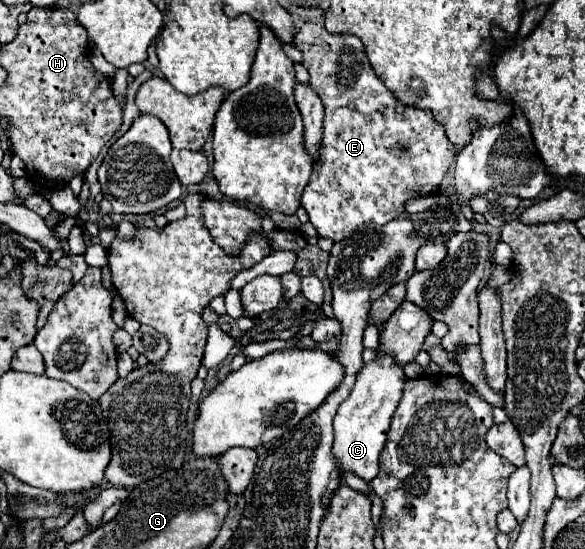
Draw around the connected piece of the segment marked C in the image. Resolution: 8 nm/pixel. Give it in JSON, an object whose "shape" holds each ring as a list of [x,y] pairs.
{"shape":[[[377,356],[367,362],[357,374],[357,382],[349,394],[349,398],[341,404],[335,416],[335,442],[333,456],[337,460],[337,468],[341,468],[341,482],[347,474],[355,474],[365,482],[371,482],[379,472],[379,454],[385,446],[391,416],[399,404],[401,392],[405,384],[403,368],[393,364],[391,356]]]}

